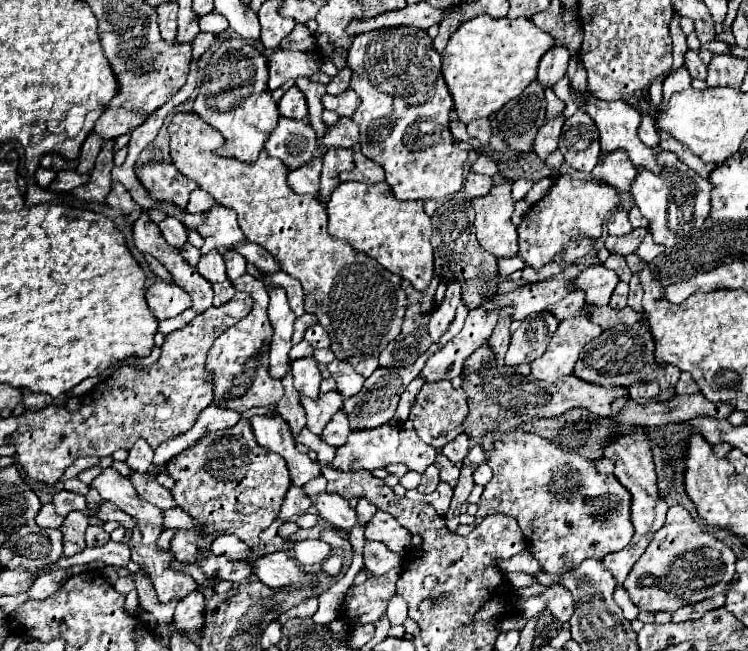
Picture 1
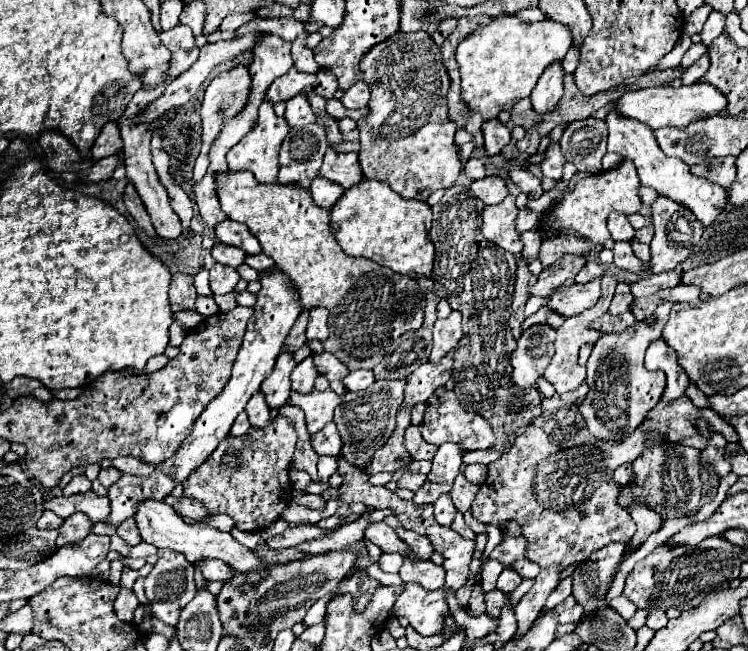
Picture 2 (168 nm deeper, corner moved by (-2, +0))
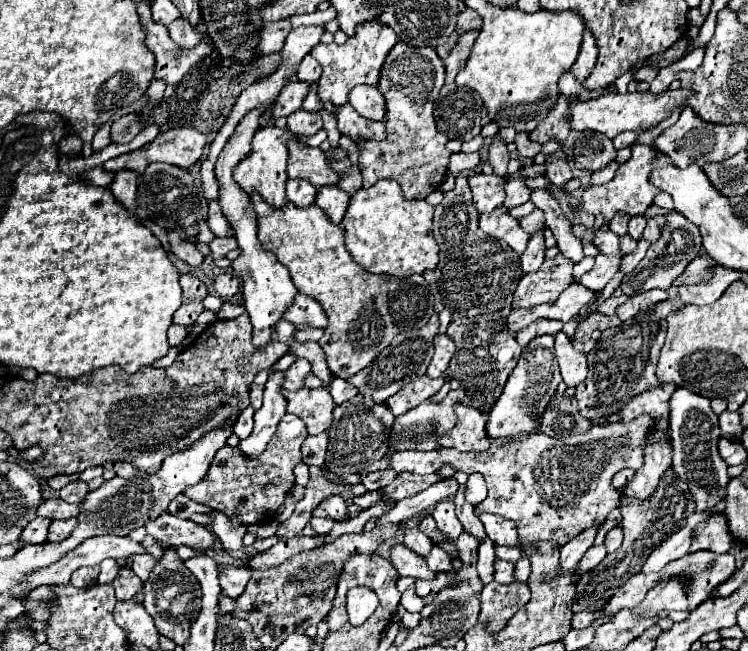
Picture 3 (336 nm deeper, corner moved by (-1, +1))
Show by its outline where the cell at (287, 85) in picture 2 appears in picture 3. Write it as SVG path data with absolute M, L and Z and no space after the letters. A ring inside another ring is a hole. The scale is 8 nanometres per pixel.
M288 81L282 87L282 91L280 91L280 95L278 95L278 99L272 107L272 117L274 119L288 117L290 113L298 111L306 93L308 93L308 83L306 81Z

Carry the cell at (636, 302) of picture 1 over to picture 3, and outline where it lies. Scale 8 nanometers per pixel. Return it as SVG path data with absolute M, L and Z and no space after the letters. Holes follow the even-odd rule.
M678 387L676 393L672 393L670 399L670 431L672 431L672 447L674 447L674 469L682 481L688 483L688 491L692 493L696 501L696 511L710 511L716 503L720 503L726 495L726 483L730 481L726 469L728 465L718 455L718 441L720 441L720 427L718 427L718 415L710 407L710 399L696 395L684 387Z

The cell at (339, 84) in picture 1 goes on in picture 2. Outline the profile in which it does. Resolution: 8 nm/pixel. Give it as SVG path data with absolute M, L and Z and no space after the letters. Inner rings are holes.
M365 82L353 84L343 96L341 102L345 108L365 108L369 104L369 86Z

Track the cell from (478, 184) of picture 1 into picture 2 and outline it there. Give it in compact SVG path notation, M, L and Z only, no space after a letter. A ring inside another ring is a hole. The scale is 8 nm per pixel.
M485 176L481 180L475 180L471 184L473 194L487 206L491 204L499 204L505 200L505 196L509 194L507 182L501 176Z

